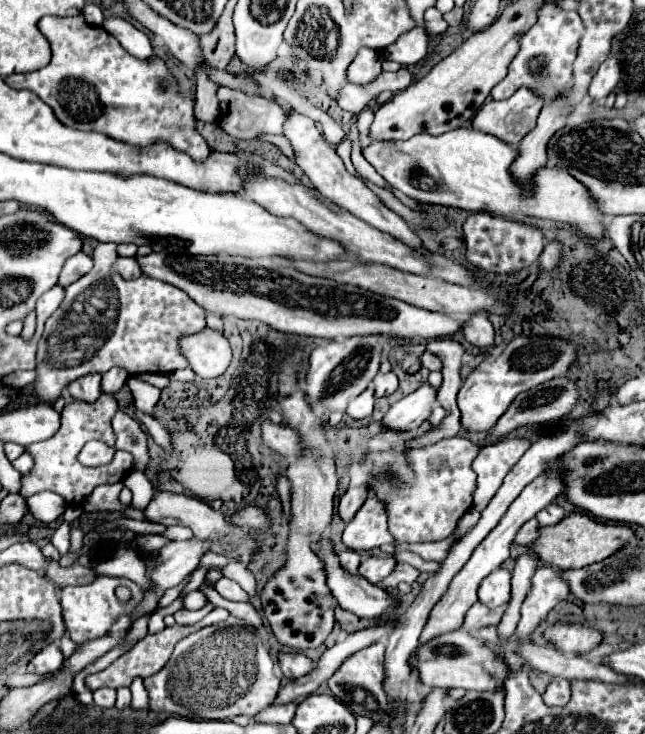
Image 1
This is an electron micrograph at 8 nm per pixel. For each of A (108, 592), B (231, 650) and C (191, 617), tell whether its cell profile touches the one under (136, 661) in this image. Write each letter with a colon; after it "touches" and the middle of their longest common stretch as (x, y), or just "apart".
A: apart
B: touches (184, 637)
C: touches (196, 621)

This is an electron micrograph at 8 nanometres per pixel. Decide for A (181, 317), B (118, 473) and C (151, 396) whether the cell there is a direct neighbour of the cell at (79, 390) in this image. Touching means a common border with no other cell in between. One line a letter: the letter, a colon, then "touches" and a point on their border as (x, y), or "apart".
A: touches (81, 376)
B: touches (88, 401)
C: apart

